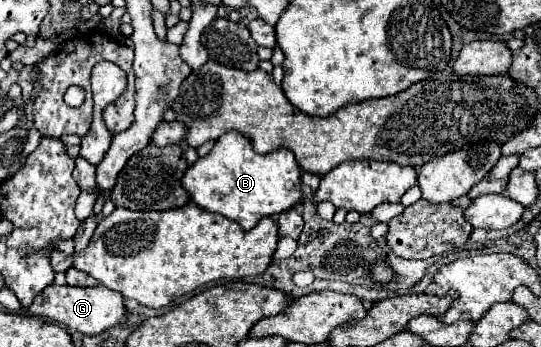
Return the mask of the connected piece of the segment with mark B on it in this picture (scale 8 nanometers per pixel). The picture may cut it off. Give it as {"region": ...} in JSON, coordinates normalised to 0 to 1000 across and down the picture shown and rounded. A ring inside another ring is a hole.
{"region":[[[433,378],[410,389],[392,435],[381,452],[370,452],[344,493],[336,533],[366,597],[440,637],[451,666],[473,654],[484,625],[518,620],[558,579],[555,481],[543,441],[532,429],[514,429],[495,447],[477,447],[462,406],[447,383]]]}

